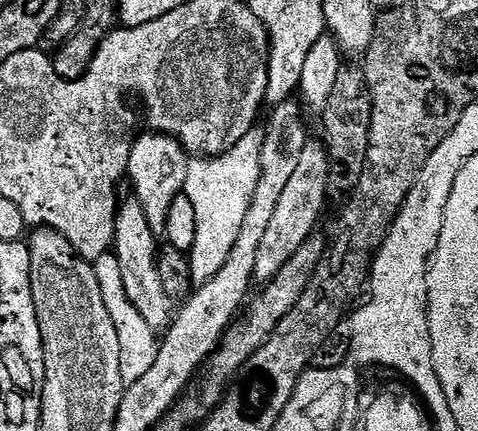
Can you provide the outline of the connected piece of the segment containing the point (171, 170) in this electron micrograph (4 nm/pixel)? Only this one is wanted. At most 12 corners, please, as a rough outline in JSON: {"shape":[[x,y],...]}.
{"shape":[[141,132],[128,177],[152,231],[166,230],[189,177],[177,138]]}

